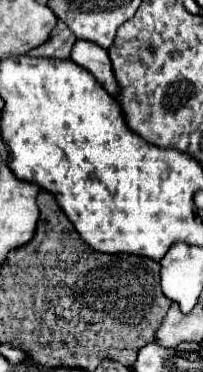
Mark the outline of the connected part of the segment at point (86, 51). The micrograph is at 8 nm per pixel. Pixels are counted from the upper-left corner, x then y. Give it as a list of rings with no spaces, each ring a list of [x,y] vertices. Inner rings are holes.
[[[76,41],[70,59],[74,63],[78,63],[80,67],[88,69],[110,95],[116,97],[116,93],[120,93],[120,85],[116,81],[116,75],[114,75],[106,49],[102,49],[98,45],[90,45],[90,41]]]

